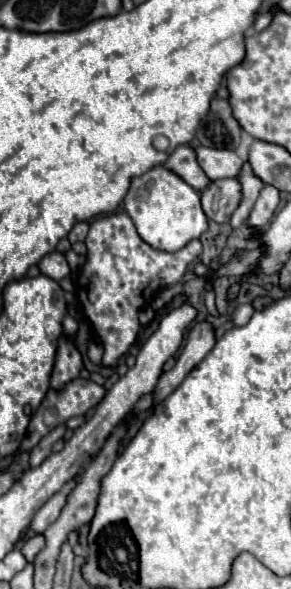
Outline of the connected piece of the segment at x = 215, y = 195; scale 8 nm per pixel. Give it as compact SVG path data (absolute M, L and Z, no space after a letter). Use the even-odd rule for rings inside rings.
M238 179L212 181L200 197L202 209L208 215L208 219L216 223L228 223L242 201L242 185Z

